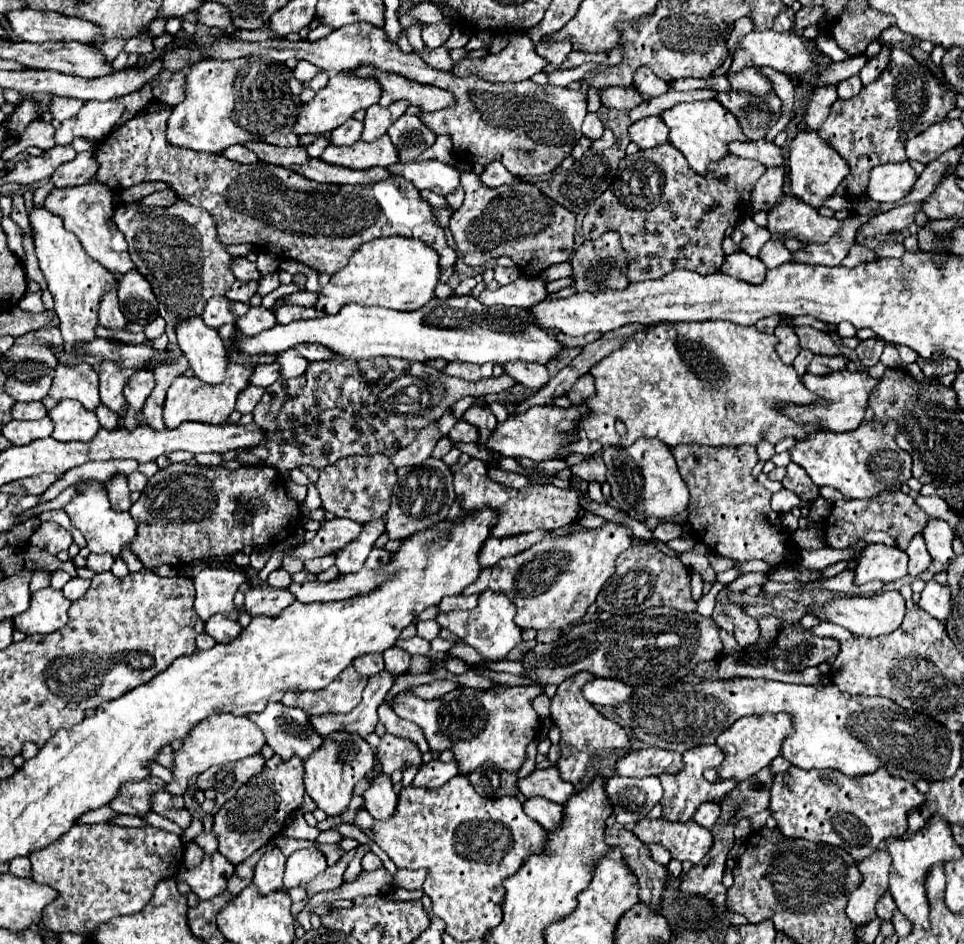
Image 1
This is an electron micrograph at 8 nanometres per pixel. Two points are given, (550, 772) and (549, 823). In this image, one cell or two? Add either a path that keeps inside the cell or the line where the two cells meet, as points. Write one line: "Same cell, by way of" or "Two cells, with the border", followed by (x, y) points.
Two cells, with the border (528, 798), (544, 797), (545, 799), (552, 801), (553, 803), (558, 803), (564, 806)

